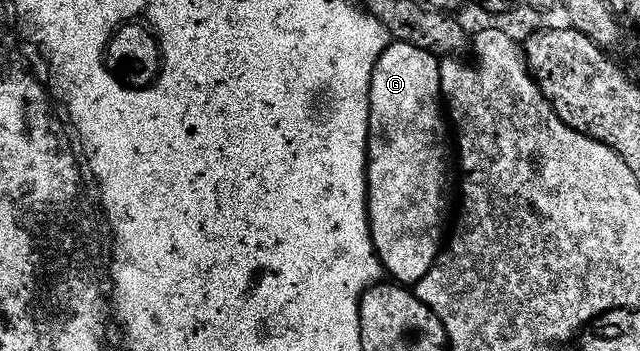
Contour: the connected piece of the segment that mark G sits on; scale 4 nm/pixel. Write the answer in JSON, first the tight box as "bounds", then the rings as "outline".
{"bounds":[367,40,449,283],"outline":[[[392,40],[391,44],[385,47],[385,51],[377,59],[377,63],[373,67],[373,75],[371,76],[371,85],[369,91],[369,123],[367,124],[367,220],[371,227],[371,241],[375,244],[375,253],[379,257],[379,264],[384,270],[387,269],[392,273],[394,280],[399,283],[414,283],[421,279],[421,275],[425,275],[425,271],[429,271],[429,267],[435,261],[435,256],[439,254],[441,242],[445,237],[445,229],[443,233],[443,204],[447,201],[447,133],[449,137],[449,125],[445,120],[445,109],[441,104],[439,92],[439,62],[440,58],[436,54],[429,51],[421,51],[421,47],[413,47],[413,43],[405,43],[404,41]]]}

